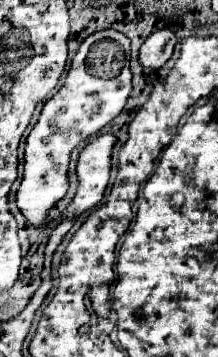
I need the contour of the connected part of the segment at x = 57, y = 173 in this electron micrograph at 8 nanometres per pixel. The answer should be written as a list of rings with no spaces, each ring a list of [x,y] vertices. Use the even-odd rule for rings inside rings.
[[[100,30],[90,34],[74,54],[64,86],[50,100],[46,100],[42,114],[26,140],[24,178],[16,194],[16,204],[32,226],[44,224],[48,210],[60,198],[64,198],[68,190],[70,152],[88,136],[94,136],[108,122],[112,122],[126,106],[130,92],[132,72],[128,46],[122,44],[122,38],[116,38],[114,30]],[[90,72],[98,72],[98,76]],[[102,72],[104,76],[112,76],[112,72],[118,74],[114,78],[102,78]]]

